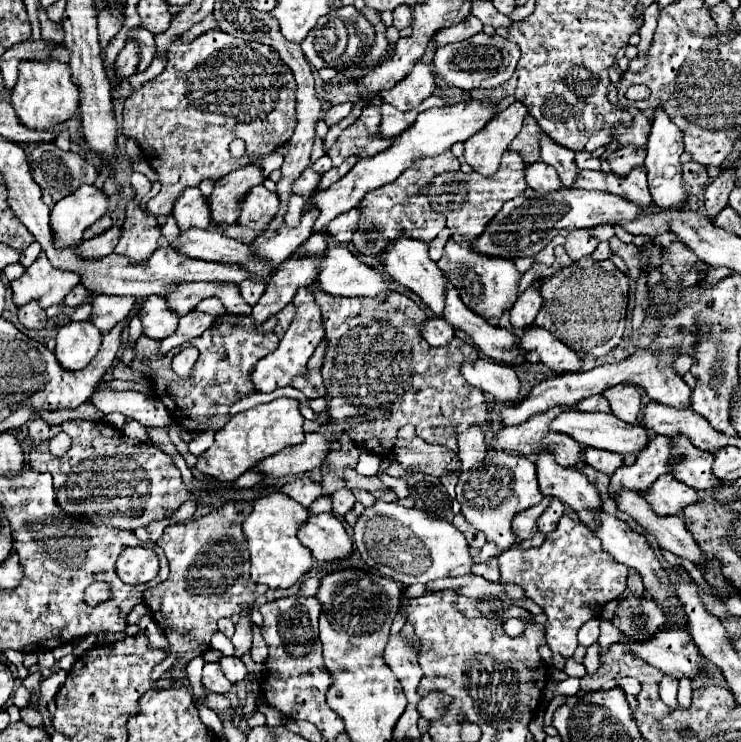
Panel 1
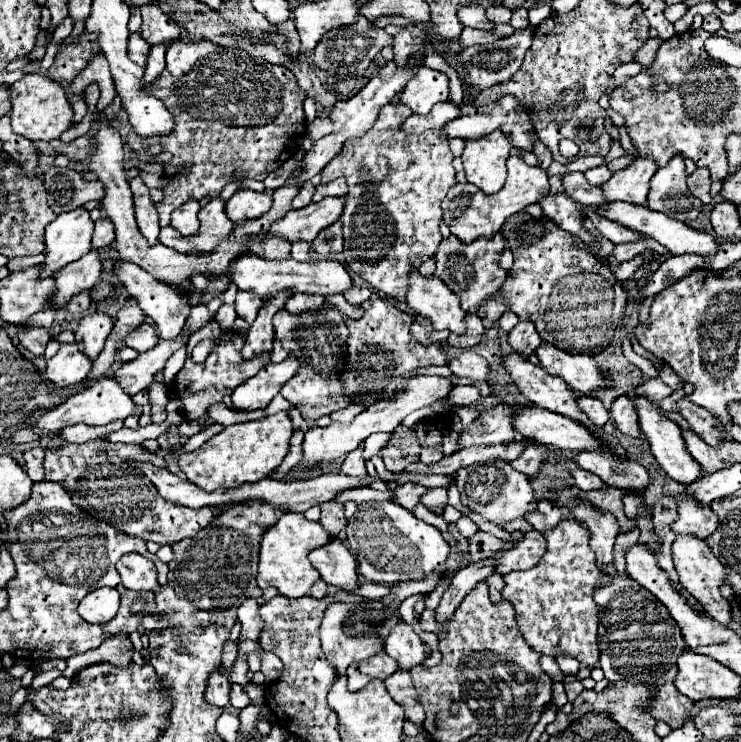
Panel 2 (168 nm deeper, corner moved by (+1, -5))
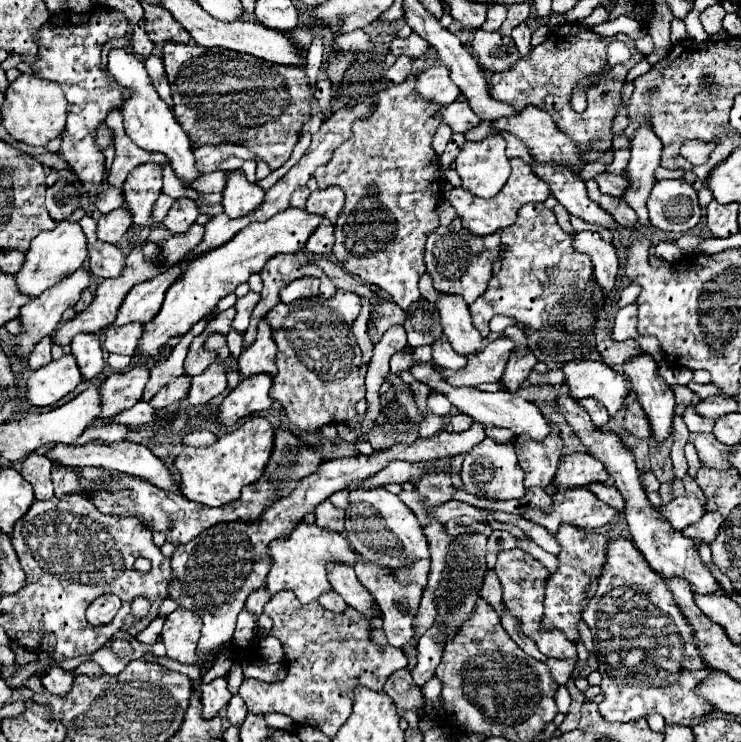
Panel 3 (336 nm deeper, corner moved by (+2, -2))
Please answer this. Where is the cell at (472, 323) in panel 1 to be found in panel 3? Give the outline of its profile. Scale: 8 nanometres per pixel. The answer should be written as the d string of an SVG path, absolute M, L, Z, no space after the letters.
M562 396L562 398L554 400L554 406L566 418L566 422L574 428L576 436L582 440L582 444L588 448L588 452L594 458L602 460L602 464L606 464L606 470L610 474L610 482L622 492L622 496L626 500L624 516L626 516L628 528L632 532L634 546L642 552L642 556L646 558L650 568L664 578L684 578L690 584L694 594L718 592L720 582L710 574L708 566L700 560L692 539L686 538L681 532L675 532L674 538L674 532L670 532L670 524L662 524L662 520L658 520L658 510L650 508L650 502L646 500L646 492L644 492L642 482L640 482L640 472L636 468L634 456L628 448L624 448L624 444L620 442L620 436L614 432L600 432L598 428L594 428L588 412L584 412L580 408L580 404L570 396Z

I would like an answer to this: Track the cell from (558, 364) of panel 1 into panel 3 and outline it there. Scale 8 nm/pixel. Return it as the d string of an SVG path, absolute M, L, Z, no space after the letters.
M568 362L562 370L574 398L596 398L606 406L610 416L616 416L622 410L626 396L632 392L630 380L626 380L622 372L608 368L604 362Z

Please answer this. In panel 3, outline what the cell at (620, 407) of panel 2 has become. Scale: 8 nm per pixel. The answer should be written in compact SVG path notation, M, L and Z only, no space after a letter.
M632 402L626 406L626 416L624 416L624 428L638 436L638 438L650 438L652 430L650 430L650 420L646 416L646 412L642 410L642 406L638 402Z

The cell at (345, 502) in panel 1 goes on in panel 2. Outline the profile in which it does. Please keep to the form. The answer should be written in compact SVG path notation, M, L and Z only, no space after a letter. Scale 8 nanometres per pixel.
M329 501L329 503L321 503L319 505L321 507L321 519L319 519L319 523L325 527L325 531L329 531L333 537L335 535L339 535L341 533L341 529L347 525L347 519L345 519L345 515L343 515L343 505L341 503L333 503L333 501Z

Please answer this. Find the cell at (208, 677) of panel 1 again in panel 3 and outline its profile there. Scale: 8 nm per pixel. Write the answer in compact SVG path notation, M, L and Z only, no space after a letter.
M216 678L210 684L200 684L200 702L202 702L202 718L210 720L214 718L232 698L232 694L226 688L224 678Z

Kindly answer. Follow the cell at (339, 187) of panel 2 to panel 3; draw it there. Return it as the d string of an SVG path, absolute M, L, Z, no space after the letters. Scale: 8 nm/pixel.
M326 188L310 194L306 202L306 212L328 218L334 224L338 214L342 212L342 206L344 206L344 192L340 188Z

